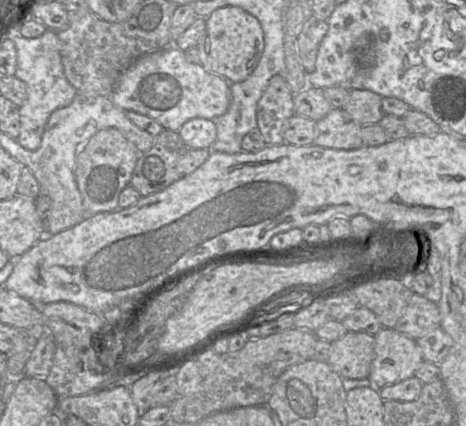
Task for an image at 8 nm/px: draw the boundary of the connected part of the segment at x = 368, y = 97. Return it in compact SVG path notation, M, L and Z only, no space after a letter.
M351 90L343 109L360 125L379 124L384 116L382 98L370 90Z

